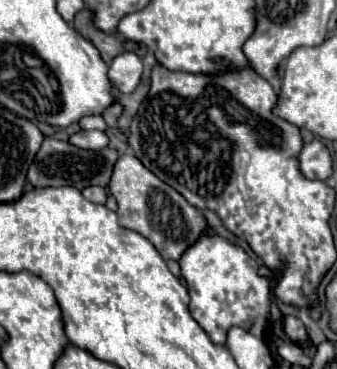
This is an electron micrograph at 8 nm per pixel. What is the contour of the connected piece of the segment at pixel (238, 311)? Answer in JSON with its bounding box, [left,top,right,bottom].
[180,233,274,345]

